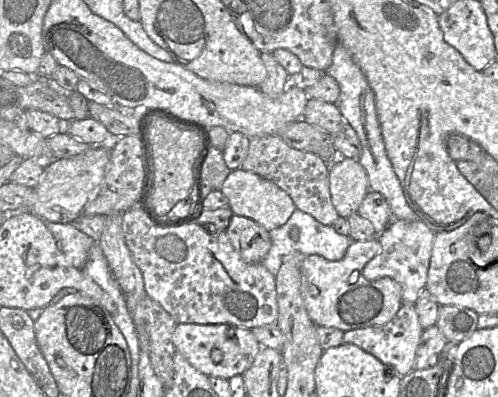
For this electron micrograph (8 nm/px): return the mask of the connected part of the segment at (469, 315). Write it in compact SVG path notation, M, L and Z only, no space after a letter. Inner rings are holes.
M456 305L441 306L437 326L449 343L460 343L478 330L479 314Z

